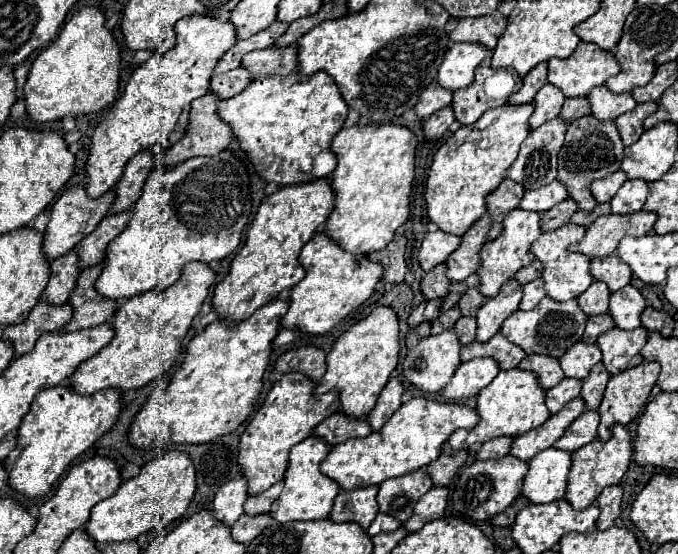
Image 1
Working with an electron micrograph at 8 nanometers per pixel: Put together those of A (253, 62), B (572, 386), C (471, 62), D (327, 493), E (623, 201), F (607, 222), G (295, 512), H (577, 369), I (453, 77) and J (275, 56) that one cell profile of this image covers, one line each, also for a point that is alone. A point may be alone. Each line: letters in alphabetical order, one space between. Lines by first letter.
A J
B
C I
D G
E
F
H

